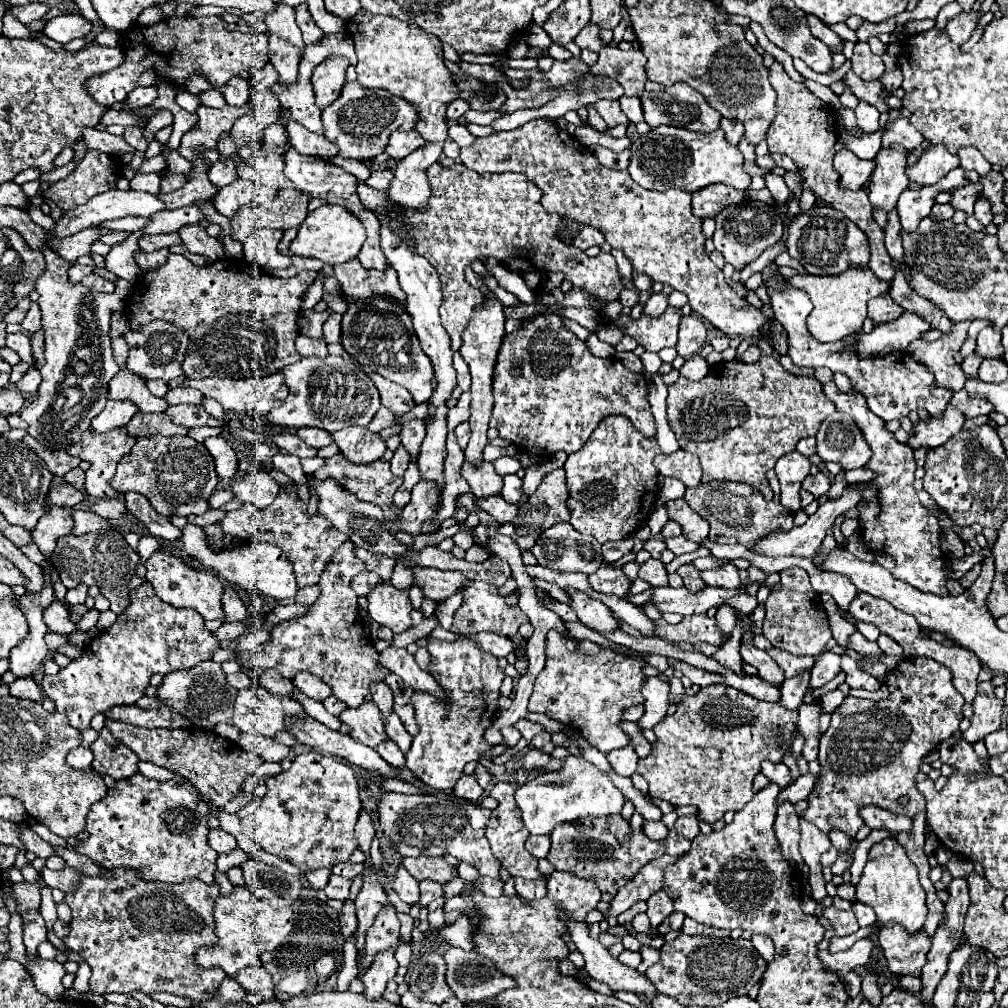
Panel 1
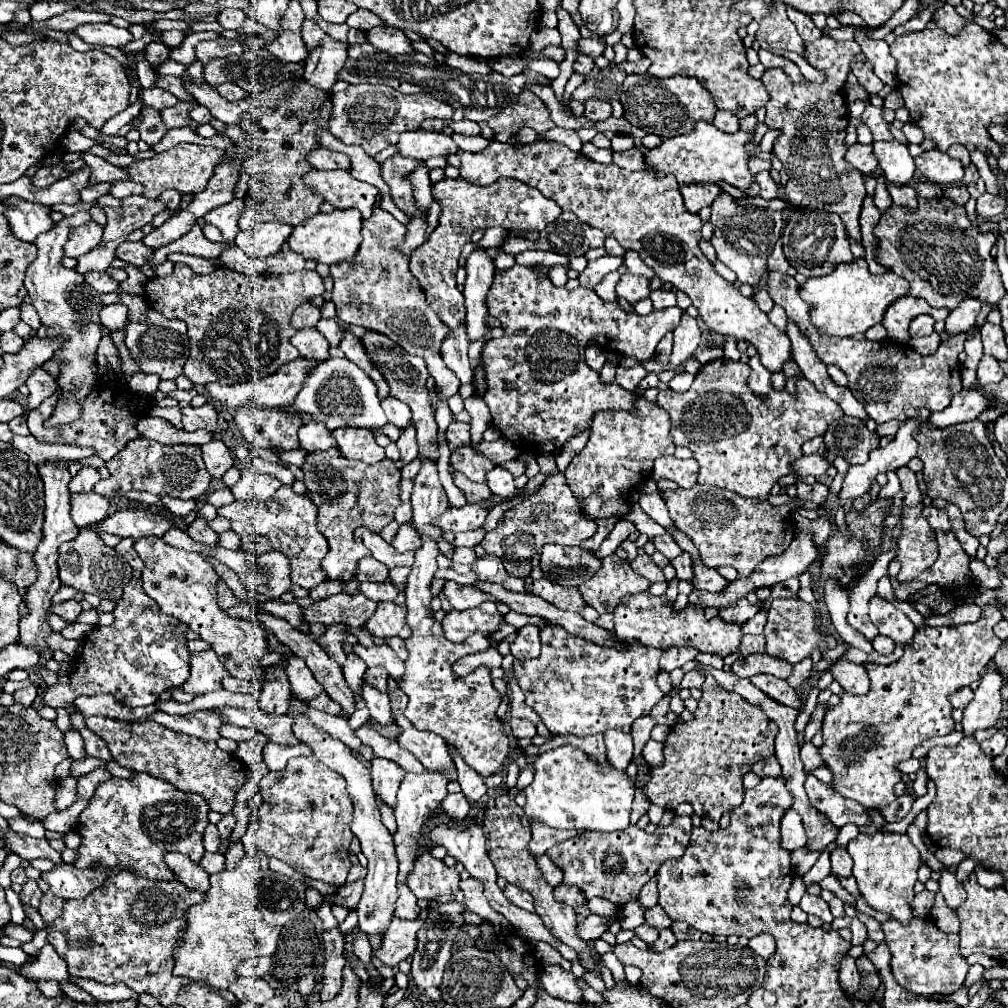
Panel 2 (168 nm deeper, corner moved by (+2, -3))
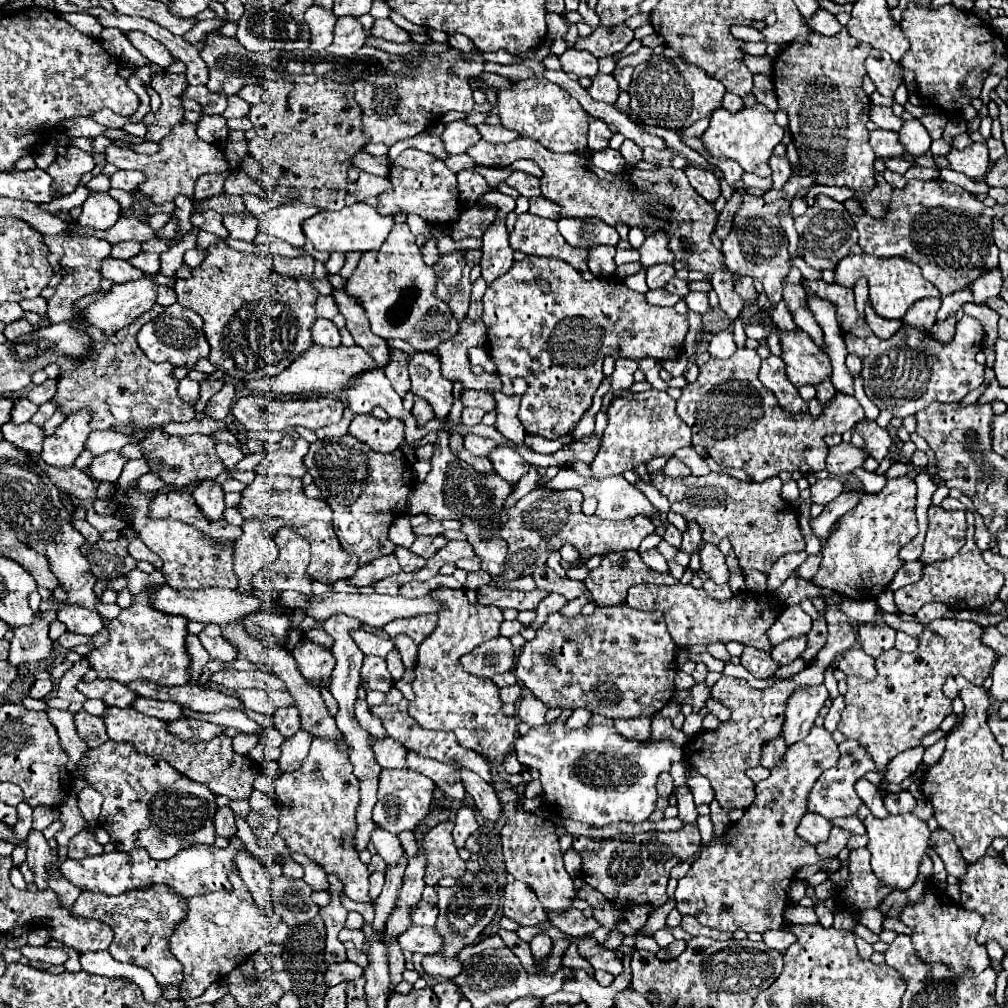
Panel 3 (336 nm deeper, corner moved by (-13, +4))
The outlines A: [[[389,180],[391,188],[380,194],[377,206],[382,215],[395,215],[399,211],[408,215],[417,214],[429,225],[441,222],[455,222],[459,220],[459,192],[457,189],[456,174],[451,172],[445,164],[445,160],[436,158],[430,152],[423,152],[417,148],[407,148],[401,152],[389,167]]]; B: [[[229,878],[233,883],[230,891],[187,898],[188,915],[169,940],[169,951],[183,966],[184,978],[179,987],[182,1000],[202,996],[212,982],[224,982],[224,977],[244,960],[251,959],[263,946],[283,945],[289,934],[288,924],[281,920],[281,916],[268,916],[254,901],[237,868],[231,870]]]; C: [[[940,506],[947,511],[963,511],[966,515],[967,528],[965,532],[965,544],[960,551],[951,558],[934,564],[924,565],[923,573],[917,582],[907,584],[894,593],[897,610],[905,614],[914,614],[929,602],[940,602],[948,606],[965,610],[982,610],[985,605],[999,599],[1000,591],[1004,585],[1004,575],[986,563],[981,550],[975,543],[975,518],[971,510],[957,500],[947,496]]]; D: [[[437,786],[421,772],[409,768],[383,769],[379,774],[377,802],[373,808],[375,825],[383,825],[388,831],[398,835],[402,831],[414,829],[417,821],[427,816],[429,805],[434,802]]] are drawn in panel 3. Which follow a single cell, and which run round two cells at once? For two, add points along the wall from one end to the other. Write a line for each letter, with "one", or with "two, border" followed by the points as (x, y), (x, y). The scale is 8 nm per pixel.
A: one
B: one
C: one
D: one

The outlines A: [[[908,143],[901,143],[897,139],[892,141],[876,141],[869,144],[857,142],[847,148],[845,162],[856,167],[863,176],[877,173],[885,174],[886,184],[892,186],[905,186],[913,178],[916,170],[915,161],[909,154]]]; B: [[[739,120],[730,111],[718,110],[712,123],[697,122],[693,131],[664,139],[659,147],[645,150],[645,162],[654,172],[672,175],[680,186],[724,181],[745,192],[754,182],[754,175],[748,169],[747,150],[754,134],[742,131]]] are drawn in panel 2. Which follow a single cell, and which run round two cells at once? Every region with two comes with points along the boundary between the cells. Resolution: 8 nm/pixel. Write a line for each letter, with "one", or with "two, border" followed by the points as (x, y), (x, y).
A: two, border (872, 143), (872, 151), (877, 160), (878, 170)
B: two, border (711, 124), (714, 124), (724, 132), (730, 133), (736, 131), (739, 127)

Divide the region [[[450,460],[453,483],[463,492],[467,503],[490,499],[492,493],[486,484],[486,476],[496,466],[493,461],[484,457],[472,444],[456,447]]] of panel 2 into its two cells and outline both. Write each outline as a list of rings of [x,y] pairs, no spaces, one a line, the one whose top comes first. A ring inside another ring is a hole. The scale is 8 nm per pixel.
[[[472,444],[456,447],[450,460],[454,470],[465,475],[466,479],[478,483],[486,483],[488,471],[496,466],[488,457],[484,457],[479,450],[472,447]]]
[[[450,468],[453,475],[453,483],[463,492],[467,503],[477,503],[490,499],[492,493],[486,483],[478,483],[466,479],[465,475],[460,474],[454,468]]]

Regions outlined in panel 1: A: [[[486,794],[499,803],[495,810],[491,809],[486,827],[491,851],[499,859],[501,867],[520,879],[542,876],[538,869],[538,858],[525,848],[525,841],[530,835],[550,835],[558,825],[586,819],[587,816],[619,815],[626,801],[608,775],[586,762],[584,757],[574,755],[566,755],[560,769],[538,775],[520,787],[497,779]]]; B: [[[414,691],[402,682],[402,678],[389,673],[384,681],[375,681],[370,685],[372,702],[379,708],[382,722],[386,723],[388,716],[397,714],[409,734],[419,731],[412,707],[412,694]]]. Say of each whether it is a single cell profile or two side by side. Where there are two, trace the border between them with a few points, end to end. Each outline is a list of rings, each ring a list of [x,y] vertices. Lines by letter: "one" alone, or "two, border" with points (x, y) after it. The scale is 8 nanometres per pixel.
A: two, border (516, 787), (514, 800), (529, 835)
B: two, border (384, 681), (391, 692), (393, 712)

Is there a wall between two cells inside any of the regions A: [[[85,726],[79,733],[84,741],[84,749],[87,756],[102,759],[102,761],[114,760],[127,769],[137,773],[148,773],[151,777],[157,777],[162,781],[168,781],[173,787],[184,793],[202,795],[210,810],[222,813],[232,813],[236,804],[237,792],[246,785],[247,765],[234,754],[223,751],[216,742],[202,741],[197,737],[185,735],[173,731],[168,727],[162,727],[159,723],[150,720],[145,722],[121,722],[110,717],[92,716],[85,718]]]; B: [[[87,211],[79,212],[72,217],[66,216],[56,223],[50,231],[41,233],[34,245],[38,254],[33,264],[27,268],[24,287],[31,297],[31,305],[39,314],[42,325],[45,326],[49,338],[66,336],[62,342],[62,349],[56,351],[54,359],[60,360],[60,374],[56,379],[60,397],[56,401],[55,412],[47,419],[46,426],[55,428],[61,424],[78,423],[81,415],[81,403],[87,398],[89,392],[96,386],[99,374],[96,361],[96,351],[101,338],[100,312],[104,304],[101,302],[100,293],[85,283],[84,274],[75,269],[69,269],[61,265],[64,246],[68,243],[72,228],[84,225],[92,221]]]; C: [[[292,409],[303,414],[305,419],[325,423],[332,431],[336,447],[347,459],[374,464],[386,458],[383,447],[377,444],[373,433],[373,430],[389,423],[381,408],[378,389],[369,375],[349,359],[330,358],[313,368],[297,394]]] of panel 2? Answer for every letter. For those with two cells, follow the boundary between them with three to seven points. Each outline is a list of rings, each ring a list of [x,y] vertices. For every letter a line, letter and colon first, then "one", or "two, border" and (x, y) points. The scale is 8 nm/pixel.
A: two, border (86, 725), (104, 742), (112, 759)
B: one
C: two, border (372, 431), (369, 428), (347, 426), (336, 428), (332, 432)

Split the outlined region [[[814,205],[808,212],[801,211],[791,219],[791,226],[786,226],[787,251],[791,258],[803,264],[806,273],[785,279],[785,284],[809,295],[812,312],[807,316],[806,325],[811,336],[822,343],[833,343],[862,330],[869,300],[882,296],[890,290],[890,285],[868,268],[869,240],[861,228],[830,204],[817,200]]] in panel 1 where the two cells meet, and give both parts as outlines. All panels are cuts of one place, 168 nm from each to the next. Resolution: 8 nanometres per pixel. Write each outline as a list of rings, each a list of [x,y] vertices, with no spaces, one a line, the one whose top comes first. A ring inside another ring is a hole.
[[[816,201],[808,212],[801,211],[786,226],[785,242],[791,258],[801,262],[806,273],[813,275],[842,274],[850,266],[868,266],[871,259],[869,240],[859,226],[832,208],[830,204]]]
[[[850,266],[842,274],[813,275],[797,273],[792,278],[785,279],[787,288],[796,288],[806,292],[812,302],[812,312],[806,319],[806,325],[811,336],[822,343],[833,343],[842,338],[851,338],[852,333],[862,330],[863,322],[868,316],[869,300],[882,296],[890,290],[888,282],[879,279],[868,266],[858,268]]]

